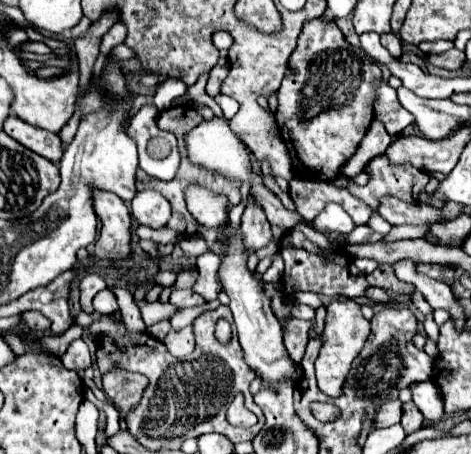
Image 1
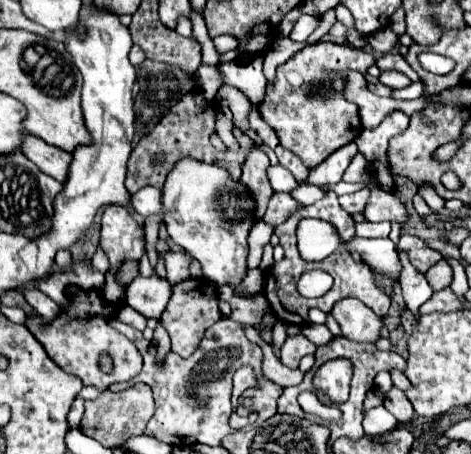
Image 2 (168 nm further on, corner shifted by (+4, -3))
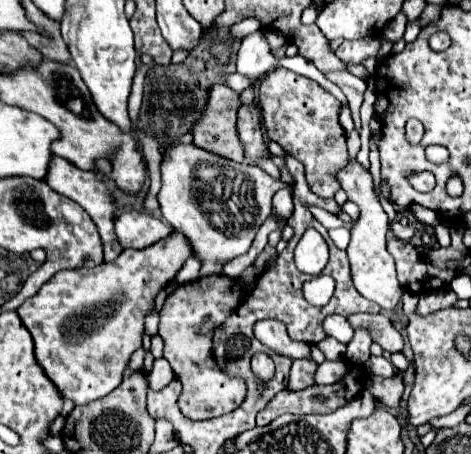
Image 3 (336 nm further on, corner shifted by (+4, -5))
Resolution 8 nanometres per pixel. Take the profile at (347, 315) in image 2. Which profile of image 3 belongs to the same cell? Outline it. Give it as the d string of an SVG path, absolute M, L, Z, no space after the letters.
M352 314L348 316L352 328L366 326L370 330L370 336L376 344L380 344L386 352L402 352L404 350L404 338L400 332L392 326L392 322L382 314Z

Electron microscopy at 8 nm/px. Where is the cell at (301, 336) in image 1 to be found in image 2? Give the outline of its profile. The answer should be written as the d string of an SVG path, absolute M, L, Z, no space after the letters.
M298 332L298 334L286 338L282 352L280 352L280 362L288 368L298 368L300 358L306 354L314 354L314 350L316 350L316 346L302 332Z

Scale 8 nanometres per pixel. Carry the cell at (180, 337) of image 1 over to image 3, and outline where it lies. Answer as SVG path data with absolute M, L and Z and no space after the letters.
M266 246L256 262L242 272L236 280L224 274L206 276L190 284L180 286L172 296L166 298L166 304L160 312L160 338L164 342L164 358L174 370L174 378L182 382L180 410L190 420L208 420L236 410L246 398L246 382L240 376L228 376L216 364L212 356L212 336L214 330L224 324L224 320L240 306L246 296L246 290L254 290L258 278L274 266L276 248Z

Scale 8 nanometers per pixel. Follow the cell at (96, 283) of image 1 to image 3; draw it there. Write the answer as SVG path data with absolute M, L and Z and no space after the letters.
M52 156L46 182L48 182L58 194L62 194L62 196L66 196L66 198L78 202L78 204L90 214L90 218L92 218L94 224L98 226L100 238L102 238L102 242L104 242L104 260L106 260L106 262L116 260L116 258L120 256L122 248L120 248L120 242L116 240L116 232L114 232L116 198L114 198L114 194L110 192L110 188L108 188L94 172L84 172L84 170L76 168L74 164L70 164L68 160L60 158L60 156Z

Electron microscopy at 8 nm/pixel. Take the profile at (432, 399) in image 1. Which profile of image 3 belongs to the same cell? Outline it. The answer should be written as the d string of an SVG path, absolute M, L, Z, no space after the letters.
M370 356L370 374L392 376L394 374L394 366L384 356Z

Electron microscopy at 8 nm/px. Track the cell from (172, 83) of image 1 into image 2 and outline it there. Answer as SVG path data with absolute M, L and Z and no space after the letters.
M260 55L244 66L236 66L234 62L219 63L218 72L224 84L242 90L244 94L248 94L250 100L264 100L266 78L262 61L263 57Z

